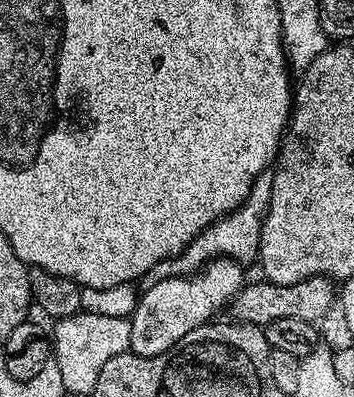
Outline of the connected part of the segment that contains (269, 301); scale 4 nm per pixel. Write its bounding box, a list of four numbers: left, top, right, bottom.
[229,277,336,325]

